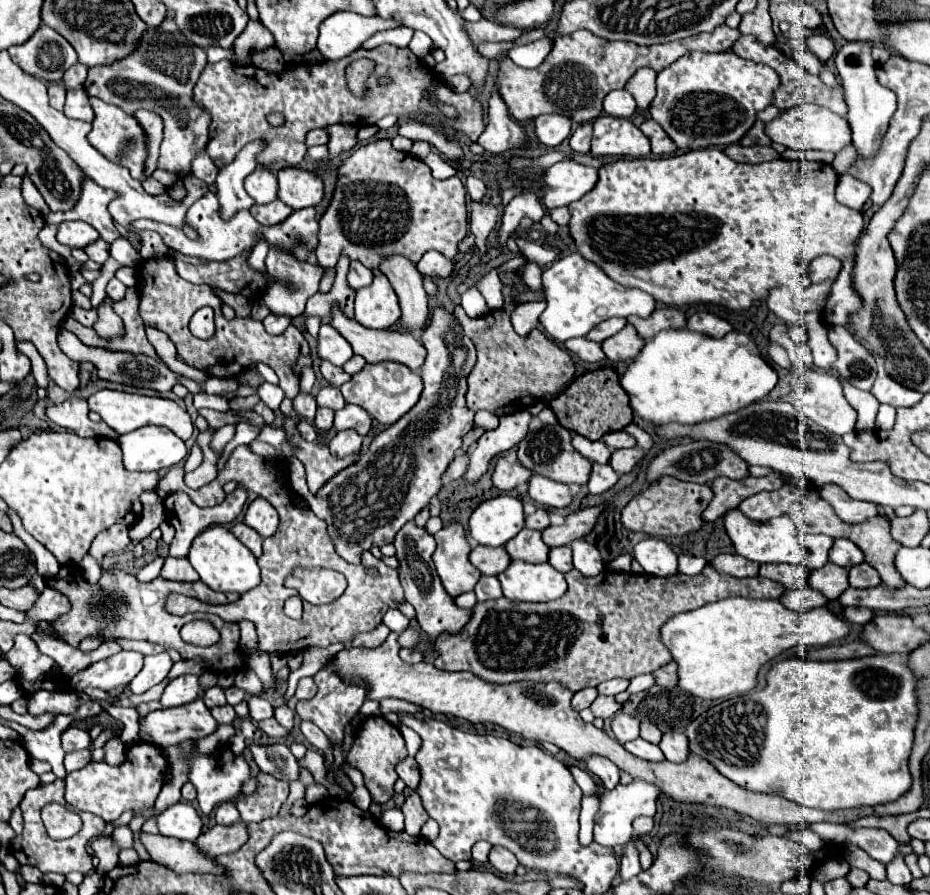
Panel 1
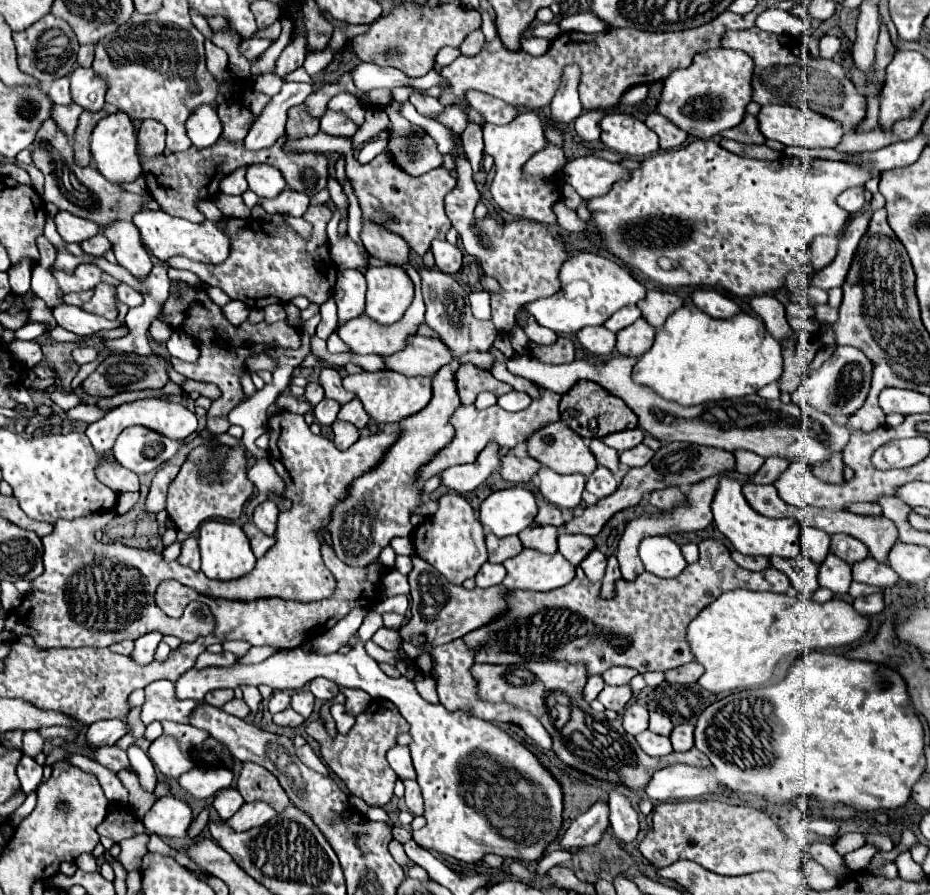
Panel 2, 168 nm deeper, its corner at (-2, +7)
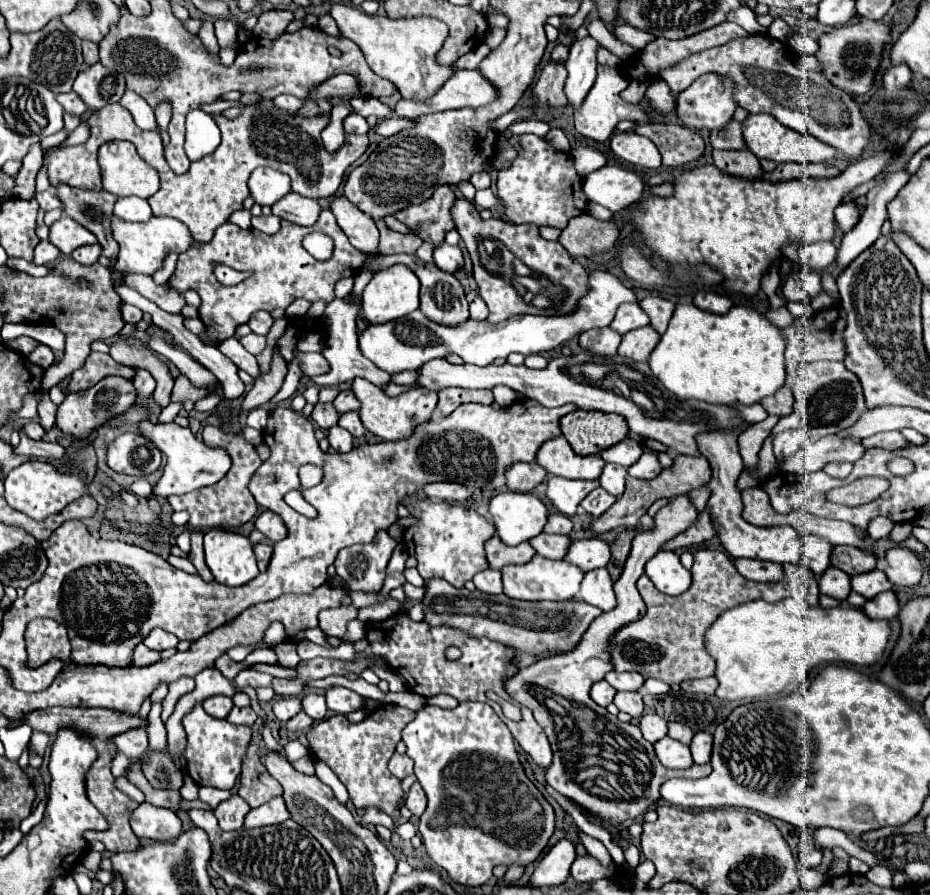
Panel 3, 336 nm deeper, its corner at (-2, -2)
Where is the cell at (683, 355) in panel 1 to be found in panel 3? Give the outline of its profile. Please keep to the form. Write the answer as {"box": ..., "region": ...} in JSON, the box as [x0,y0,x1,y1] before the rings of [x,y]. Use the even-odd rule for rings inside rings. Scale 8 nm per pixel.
{"box":[649,291,787,405],"region":[[[699,291],[693,303],[699,309],[695,305],[675,307],[667,331],[649,357],[653,375],[671,393],[715,405],[753,405],[785,383],[787,343],[777,325],[755,309],[733,307],[733,301],[721,291]]]}

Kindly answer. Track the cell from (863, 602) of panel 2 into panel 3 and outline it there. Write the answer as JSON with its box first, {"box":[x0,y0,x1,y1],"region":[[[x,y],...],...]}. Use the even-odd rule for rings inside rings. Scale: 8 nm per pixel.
{"box":[863,589,901,619],"region":[[[891,589],[891,591],[879,593],[877,597],[869,599],[869,601],[863,605],[863,611],[865,611],[871,619],[893,619],[893,617],[901,611],[901,605],[899,605],[897,593]]]}

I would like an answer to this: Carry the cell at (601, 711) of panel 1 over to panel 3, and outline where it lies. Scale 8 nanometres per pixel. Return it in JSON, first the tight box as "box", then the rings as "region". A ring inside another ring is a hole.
{"box":[613,691,643,717],"region":[[[619,691],[613,699],[613,703],[619,707],[619,711],[629,713],[631,717],[641,717],[643,715],[643,699],[641,693],[629,693],[629,691]]]}

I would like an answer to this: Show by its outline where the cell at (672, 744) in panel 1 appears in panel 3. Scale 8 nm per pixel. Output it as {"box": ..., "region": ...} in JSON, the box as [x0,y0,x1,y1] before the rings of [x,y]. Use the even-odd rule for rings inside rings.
{"box":[691,733,713,765],"region":[[[697,733],[693,737],[693,741],[691,741],[691,755],[693,755],[693,761],[697,765],[709,763],[709,759],[711,759],[711,741],[713,741],[711,733]]]}

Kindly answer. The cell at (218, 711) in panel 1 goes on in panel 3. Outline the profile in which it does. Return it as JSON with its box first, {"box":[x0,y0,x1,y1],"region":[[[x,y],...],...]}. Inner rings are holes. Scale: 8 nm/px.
{"box":[227,707,257,725],"region":[[[233,707],[231,713],[227,715],[227,721],[229,723],[235,723],[235,725],[253,725],[257,719],[257,713],[251,709],[251,707]]]}

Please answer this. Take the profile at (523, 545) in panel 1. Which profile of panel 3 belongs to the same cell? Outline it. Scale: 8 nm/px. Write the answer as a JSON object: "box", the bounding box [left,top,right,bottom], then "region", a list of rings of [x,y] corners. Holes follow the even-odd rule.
{"box":[529,533,571,559],"region":[[[539,533],[537,537],[533,537],[529,541],[535,551],[547,559],[563,559],[569,551],[571,539],[567,535],[547,535],[547,533]]]}

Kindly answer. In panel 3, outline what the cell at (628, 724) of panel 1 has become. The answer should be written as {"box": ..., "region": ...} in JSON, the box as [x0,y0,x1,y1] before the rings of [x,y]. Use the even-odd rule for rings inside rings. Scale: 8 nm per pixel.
{"box":[639,713,667,743],"region":[[[649,713],[649,715],[641,717],[639,729],[649,743],[655,743],[667,735],[667,721],[655,713]]]}

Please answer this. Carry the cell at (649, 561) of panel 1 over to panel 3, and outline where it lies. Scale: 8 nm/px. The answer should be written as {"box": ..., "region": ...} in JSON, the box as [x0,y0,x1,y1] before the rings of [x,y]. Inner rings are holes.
{"box":[645,551,691,595],"region":[[[661,551],[645,565],[647,577],[665,595],[681,595],[691,585],[691,573],[681,565],[679,555],[673,551]]]}

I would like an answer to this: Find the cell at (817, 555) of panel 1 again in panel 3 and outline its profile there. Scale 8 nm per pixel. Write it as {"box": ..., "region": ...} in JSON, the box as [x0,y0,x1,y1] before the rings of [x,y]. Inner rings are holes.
{"box":[799,535,833,575],"region":[[[815,535],[803,537],[803,555],[799,562],[809,567],[815,575],[821,575],[829,567],[831,549],[833,545],[829,541],[823,541],[821,537],[815,537]]]}

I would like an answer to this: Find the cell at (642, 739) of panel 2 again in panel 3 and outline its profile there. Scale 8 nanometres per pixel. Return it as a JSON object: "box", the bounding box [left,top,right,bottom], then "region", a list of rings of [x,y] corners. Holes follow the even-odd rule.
{"box":[655,737,693,769],"region":[[[663,737],[661,741],[657,741],[655,753],[667,769],[689,769],[693,765],[689,747],[671,737]]]}

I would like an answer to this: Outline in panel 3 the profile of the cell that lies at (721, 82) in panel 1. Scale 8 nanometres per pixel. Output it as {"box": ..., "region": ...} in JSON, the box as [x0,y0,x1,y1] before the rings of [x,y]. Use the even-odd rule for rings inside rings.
{"box":[677,73,735,131],"region":[[[709,73],[679,93],[677,115],[685,127],[713,131],[725,127],[735,111],[733,85],[727,77]]]}

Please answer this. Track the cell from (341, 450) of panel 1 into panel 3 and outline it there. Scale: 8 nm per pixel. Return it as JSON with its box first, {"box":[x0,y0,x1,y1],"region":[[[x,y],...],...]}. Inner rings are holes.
{"box":[327,425,353,453],"region":[[[335,425],[327,431],[327,439],[337,453],[347,453],[347,451],[353,449],[353,435],[339,425]]]}

